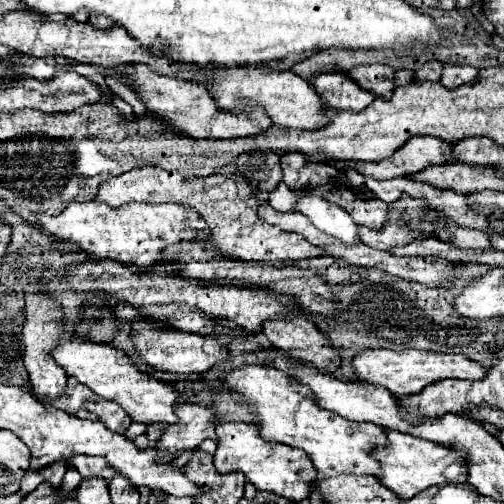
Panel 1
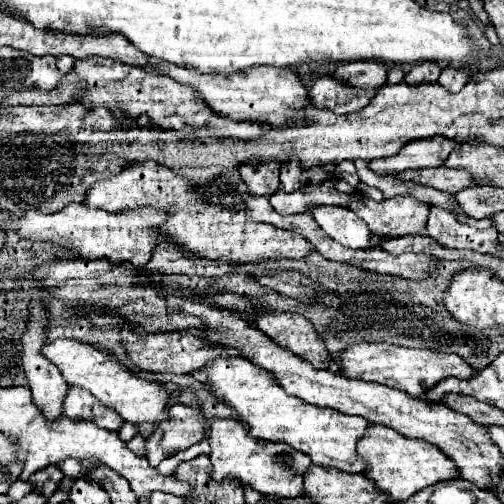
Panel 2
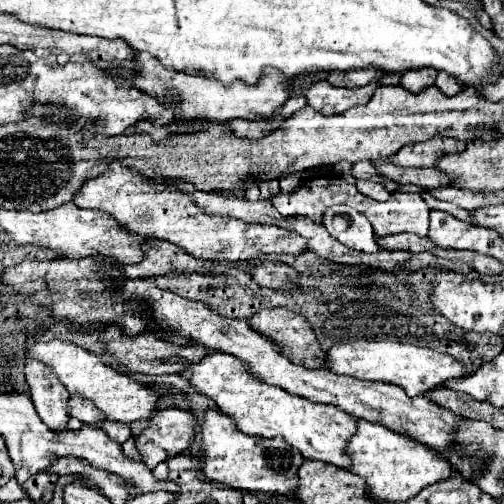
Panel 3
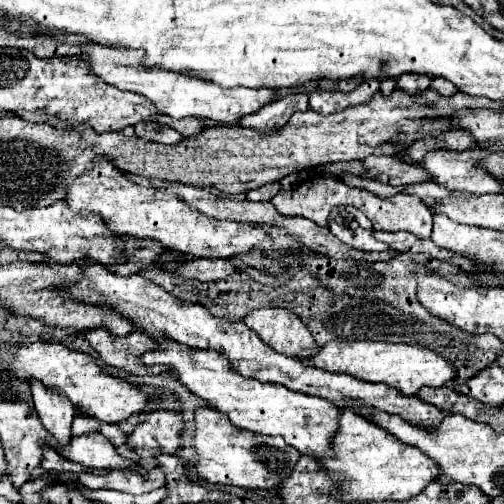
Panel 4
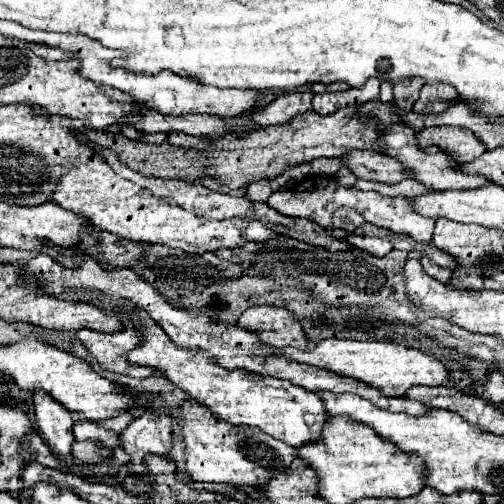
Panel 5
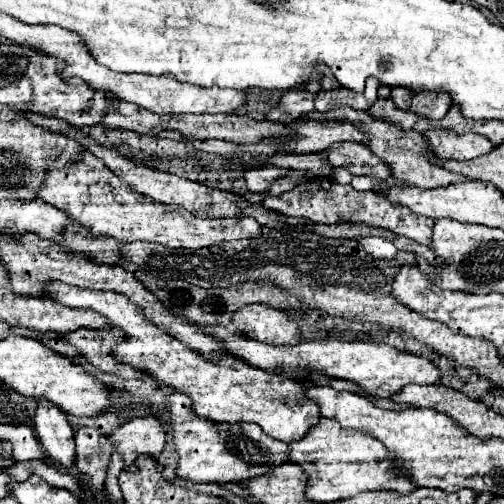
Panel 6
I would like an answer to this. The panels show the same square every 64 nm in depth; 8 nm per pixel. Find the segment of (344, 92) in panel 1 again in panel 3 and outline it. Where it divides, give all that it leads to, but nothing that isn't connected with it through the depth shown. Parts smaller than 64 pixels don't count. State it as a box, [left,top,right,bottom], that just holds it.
[306,80,378,114]

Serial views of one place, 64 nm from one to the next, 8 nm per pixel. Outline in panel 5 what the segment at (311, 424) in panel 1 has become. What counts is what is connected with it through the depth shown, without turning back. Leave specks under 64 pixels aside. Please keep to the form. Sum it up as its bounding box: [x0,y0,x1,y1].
[128,314,330,448]

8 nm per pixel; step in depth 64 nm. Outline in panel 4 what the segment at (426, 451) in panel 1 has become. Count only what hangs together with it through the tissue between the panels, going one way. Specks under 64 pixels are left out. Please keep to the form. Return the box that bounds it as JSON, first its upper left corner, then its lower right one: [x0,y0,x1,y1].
[318,410,440,502]

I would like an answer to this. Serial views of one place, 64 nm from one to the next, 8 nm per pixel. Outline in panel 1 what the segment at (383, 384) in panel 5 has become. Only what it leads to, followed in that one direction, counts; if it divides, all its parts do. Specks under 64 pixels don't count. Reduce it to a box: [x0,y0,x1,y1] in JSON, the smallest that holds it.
[352,350,488,396]

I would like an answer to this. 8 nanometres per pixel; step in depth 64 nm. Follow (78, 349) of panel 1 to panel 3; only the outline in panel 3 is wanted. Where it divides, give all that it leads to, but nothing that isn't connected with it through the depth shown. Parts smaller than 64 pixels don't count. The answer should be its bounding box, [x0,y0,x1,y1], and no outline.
[30,340,158,422]

